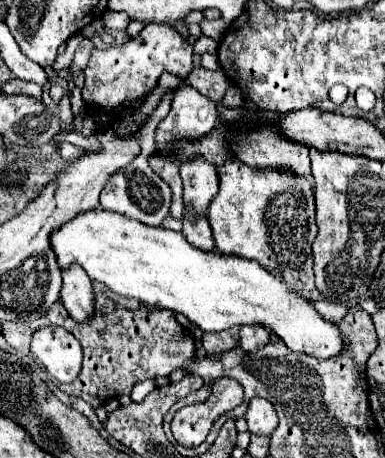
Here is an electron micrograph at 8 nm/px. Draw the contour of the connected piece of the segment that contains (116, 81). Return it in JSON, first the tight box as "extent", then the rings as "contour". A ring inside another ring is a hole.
{"extent":[82,25,193,107],"contour":[[[146,25],[136,39],[110,49],[94,49],[88,67],[84,69],[86,85],[82,89],[82,97],[88,105],[96,107],[118,107],[126,99],[138,99],[148,95],[156,83],[160,73],[168,71],[182,81],[186,81],[193,69],[193,46],[180,37],[180,33],[172,27],[162,25]]]}

